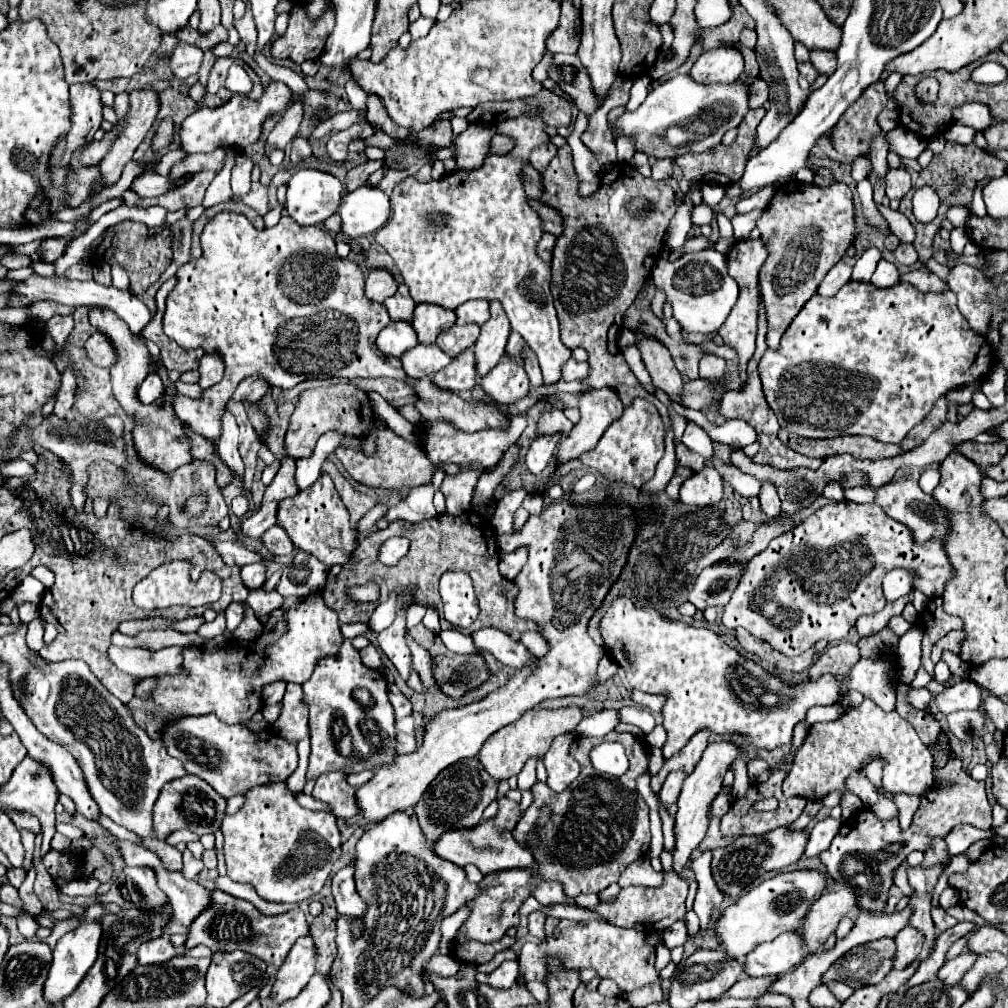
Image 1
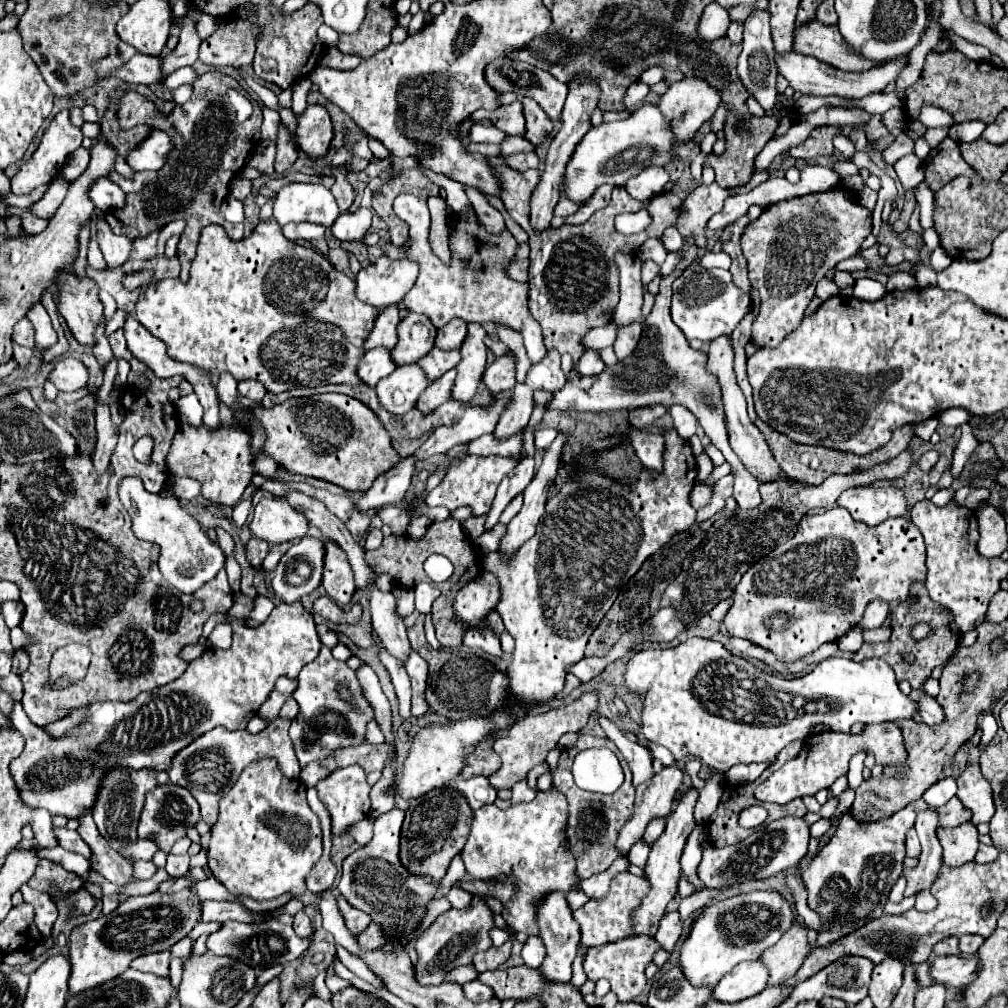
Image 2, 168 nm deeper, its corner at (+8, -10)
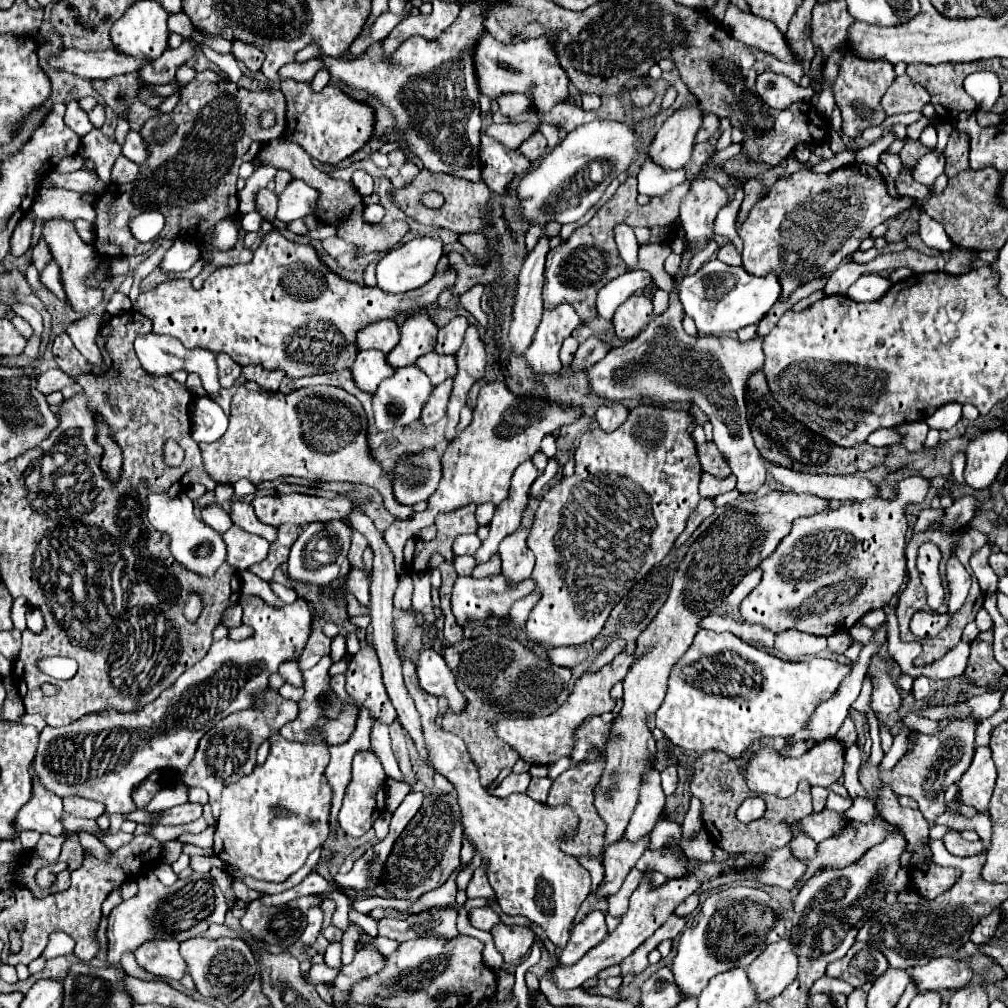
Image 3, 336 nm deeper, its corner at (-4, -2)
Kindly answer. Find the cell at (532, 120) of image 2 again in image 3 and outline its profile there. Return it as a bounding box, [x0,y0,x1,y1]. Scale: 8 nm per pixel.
[538,122,560,149]

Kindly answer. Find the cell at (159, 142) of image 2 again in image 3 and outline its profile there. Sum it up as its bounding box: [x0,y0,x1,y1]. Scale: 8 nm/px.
[121,130,149,164]

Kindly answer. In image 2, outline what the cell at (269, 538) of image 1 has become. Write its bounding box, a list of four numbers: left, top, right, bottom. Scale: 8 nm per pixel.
[245,538,269,568]

